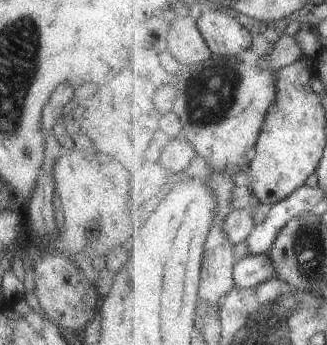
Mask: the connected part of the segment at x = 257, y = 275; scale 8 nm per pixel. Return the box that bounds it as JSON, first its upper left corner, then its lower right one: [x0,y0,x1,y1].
[235,254,280,289]

